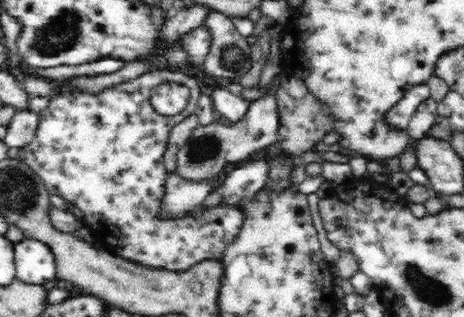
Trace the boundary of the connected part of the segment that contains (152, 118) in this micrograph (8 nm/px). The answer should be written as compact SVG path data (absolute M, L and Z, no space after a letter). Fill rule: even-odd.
M162 66L97 95L82 91L57 93L49 107L40 113L37 131L26 146L19 148L17 159L27 162L39 173L51 194L60 195L81 210L84 225L94 237L91 243L95 247L109 250L134 263L175 271L190 269L203 259L221 261L224 249L236 238L245 221L241 209L220 204L211 208L202 207L195 211L195 215L185 219L159 219L156 214L167 177L163 155L169 132L175 125L195 114L200 93L197 78L189 72ZM164 83L178 83L189 88L187 103L177 115L162 115L151 104L152 89Z

